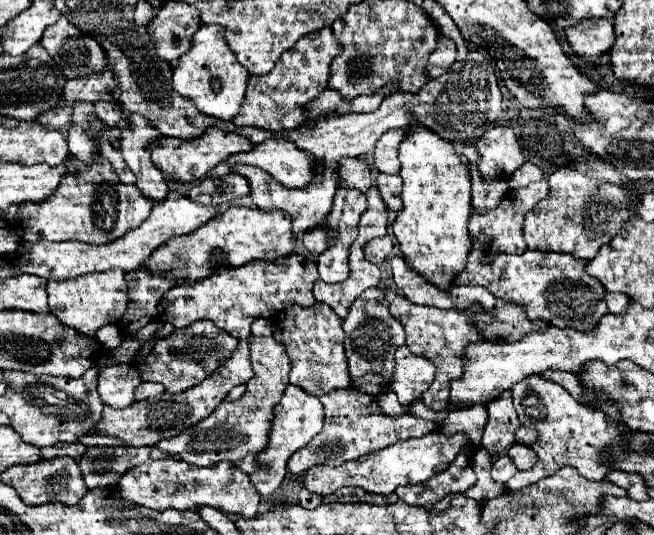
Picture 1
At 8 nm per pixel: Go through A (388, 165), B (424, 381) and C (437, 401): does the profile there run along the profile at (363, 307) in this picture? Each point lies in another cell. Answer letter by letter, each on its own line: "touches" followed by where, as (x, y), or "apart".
A: apart
B: touches (395, 364)
C: touches (395, 317)

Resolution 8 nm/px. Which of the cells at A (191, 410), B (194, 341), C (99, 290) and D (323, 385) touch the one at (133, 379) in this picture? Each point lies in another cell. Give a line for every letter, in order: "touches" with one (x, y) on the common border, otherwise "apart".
A: touches (117, 407)
B: touches (137, 371)
C: apart
D: apart

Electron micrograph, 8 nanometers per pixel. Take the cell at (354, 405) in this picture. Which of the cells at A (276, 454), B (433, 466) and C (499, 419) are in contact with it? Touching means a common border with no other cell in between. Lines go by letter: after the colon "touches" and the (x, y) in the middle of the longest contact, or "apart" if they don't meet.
A: touches (312, 438)
B: touches (368, 453)
C: apart

